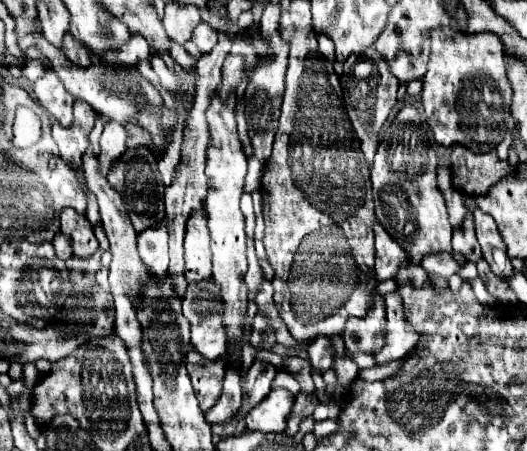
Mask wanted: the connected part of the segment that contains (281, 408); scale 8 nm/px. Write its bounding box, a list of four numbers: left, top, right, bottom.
[246,389,294,433]

